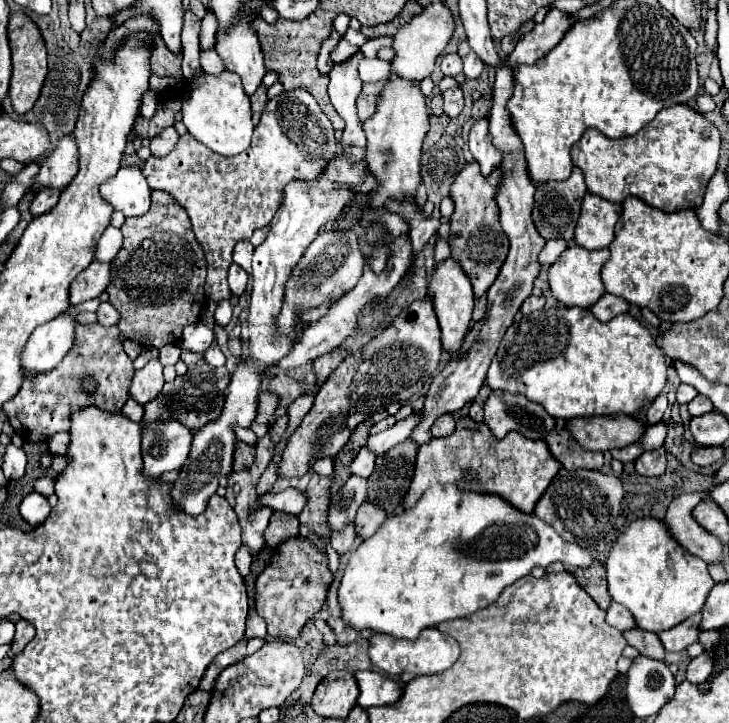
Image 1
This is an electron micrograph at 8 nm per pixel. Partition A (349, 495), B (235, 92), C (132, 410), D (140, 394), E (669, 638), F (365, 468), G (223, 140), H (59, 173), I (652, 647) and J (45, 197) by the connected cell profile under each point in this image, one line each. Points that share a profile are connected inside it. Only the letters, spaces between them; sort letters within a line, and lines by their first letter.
A
B G
C
D
E
F
H
I
J

